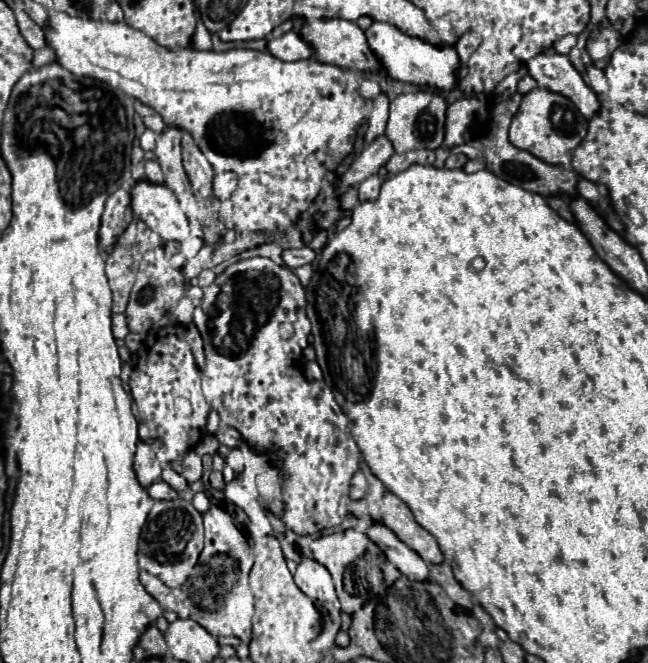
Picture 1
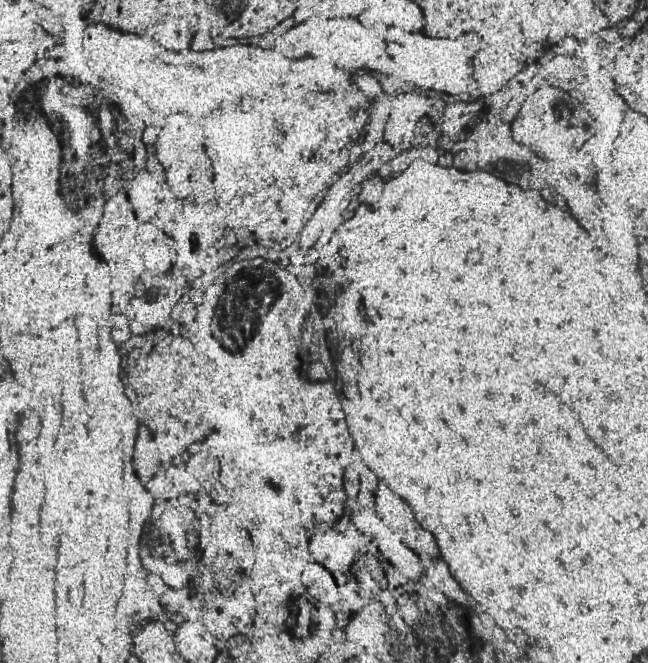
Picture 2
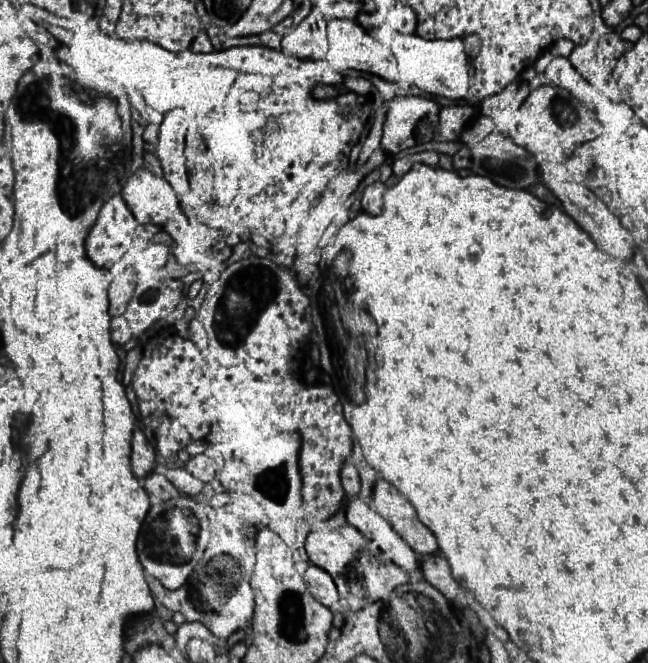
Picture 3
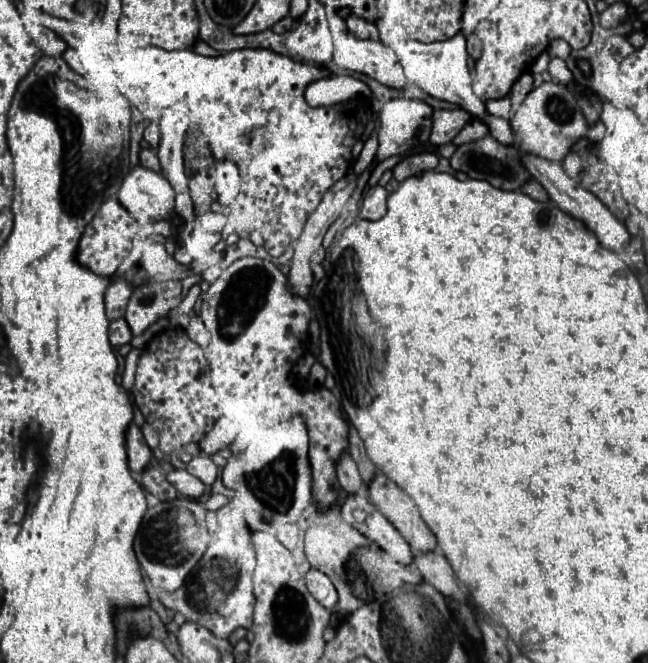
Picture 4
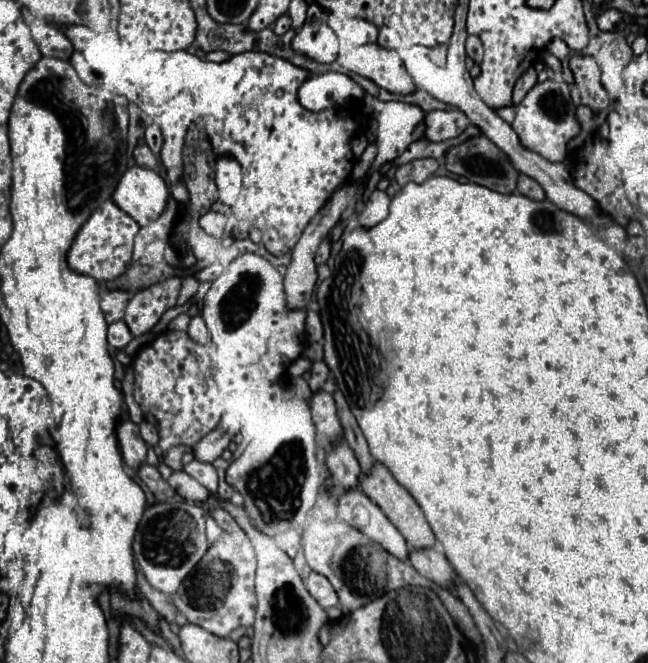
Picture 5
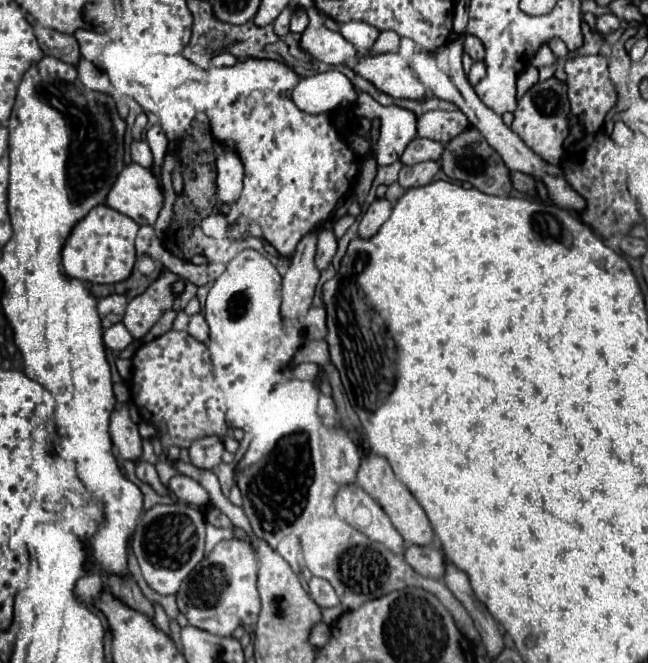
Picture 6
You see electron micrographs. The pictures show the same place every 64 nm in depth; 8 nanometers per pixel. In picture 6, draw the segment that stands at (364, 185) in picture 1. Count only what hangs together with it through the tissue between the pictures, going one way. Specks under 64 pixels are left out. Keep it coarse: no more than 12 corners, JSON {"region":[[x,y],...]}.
{"region":[[376,198],[362,214],[358,234],[370,238],[388,220],[392,204]]}

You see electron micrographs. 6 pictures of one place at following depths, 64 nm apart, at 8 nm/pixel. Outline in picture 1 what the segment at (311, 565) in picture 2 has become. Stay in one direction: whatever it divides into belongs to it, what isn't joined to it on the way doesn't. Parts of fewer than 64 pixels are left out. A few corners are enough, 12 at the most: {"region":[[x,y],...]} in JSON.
{"region":[[302,558],[294,584],[320,604],[336,600],[328,570],[314,558]]}

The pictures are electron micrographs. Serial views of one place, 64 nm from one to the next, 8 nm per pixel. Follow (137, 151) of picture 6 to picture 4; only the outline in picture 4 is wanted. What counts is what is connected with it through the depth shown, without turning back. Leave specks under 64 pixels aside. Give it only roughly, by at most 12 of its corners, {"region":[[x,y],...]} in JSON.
{"region":[[152,150],[140,152],[140,164],[160,172],[160,162]]}

